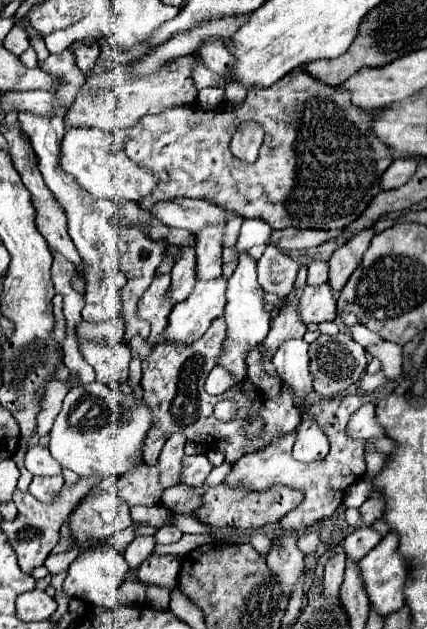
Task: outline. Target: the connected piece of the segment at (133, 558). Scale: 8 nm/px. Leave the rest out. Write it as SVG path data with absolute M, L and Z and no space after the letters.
M137 536L137 538L127 546L127 550L125 550L125 554L123 554L131 570L137 570L139 564L141 564L141 562L153 552L153 548L155 548L155 542L141 542L141 538L145 538L145 536Z

